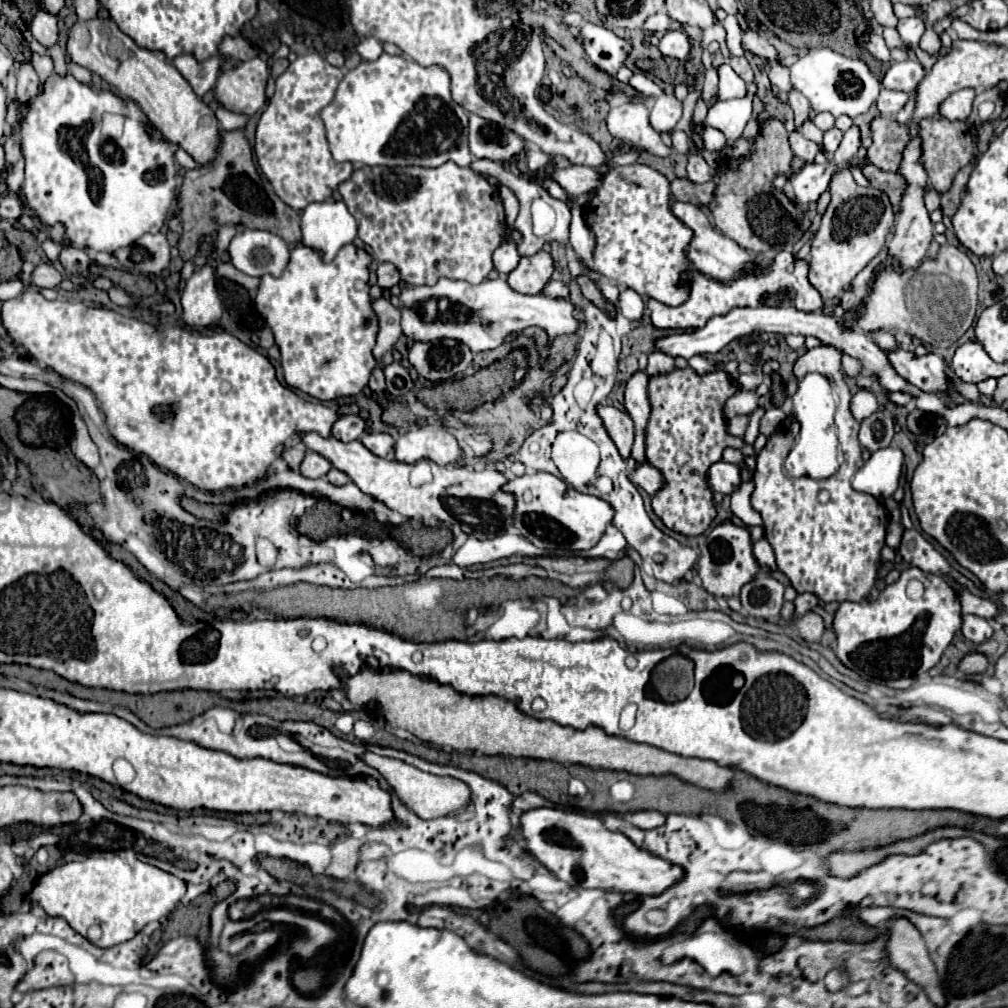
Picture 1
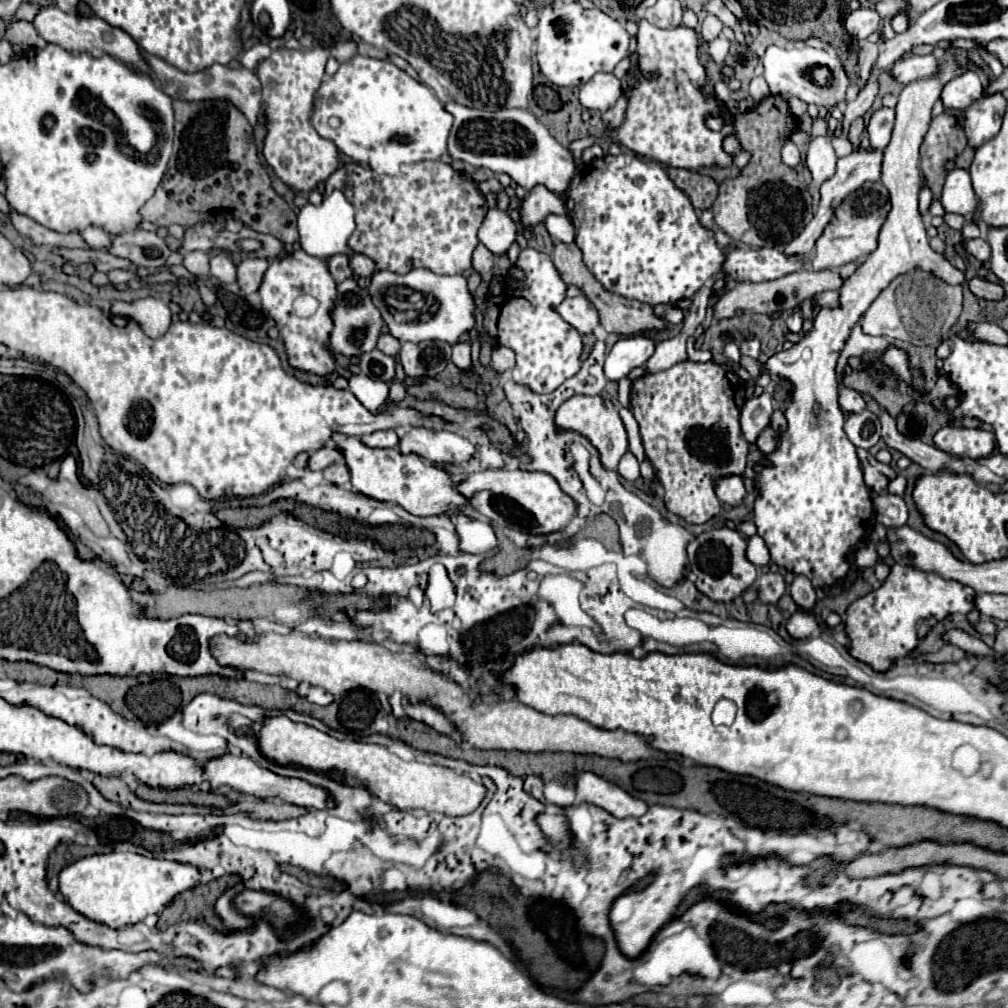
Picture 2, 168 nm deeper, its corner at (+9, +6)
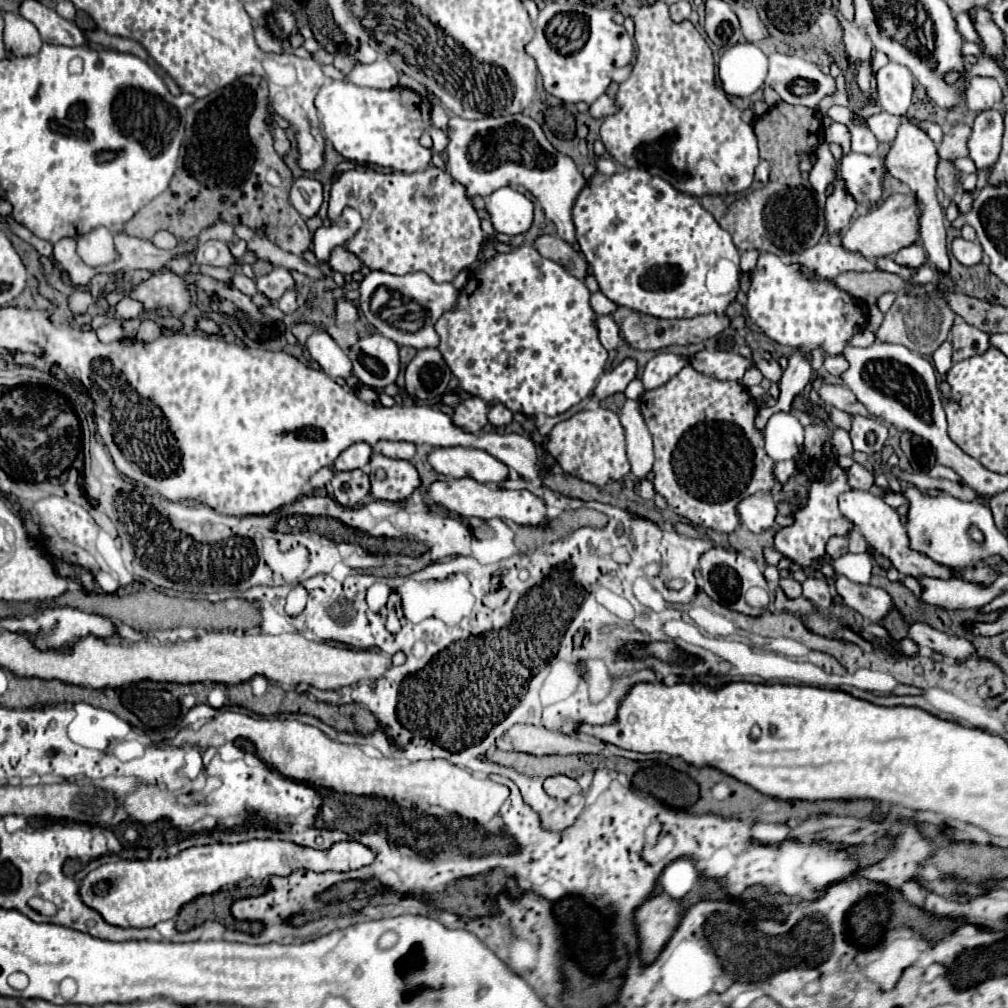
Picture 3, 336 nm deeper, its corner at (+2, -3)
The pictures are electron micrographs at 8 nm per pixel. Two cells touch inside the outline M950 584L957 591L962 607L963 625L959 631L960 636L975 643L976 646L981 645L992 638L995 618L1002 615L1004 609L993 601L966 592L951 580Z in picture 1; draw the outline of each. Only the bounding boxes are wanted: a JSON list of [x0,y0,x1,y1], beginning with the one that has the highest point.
[[950,580,1005,623],[959,614,994,645]]

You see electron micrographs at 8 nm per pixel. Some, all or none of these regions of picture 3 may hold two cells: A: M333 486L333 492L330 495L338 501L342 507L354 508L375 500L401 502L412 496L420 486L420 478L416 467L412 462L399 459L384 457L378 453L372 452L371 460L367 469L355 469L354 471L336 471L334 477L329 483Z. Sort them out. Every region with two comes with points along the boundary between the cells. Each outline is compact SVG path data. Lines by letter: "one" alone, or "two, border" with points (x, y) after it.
A: two, border (368, 470), (370, 494), (374, 498)

